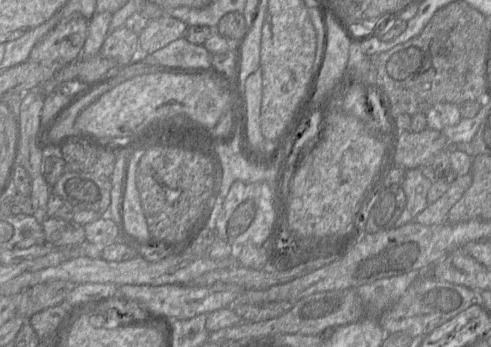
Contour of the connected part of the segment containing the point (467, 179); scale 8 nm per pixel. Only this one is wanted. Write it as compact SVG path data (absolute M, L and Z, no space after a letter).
M472 171L460 175L459 178L452 182L445 194L438 200L431 201L415 220L421 224L442 224L447 222L452 207L467 191L472 181Z

